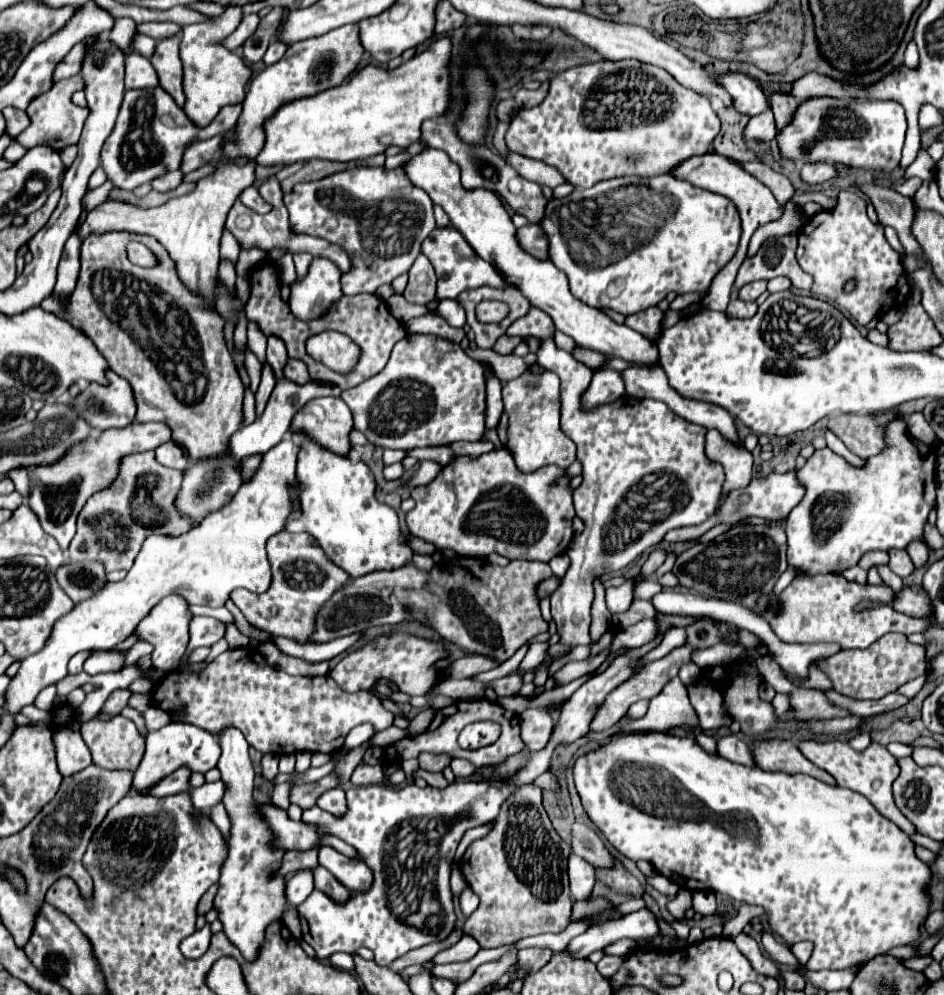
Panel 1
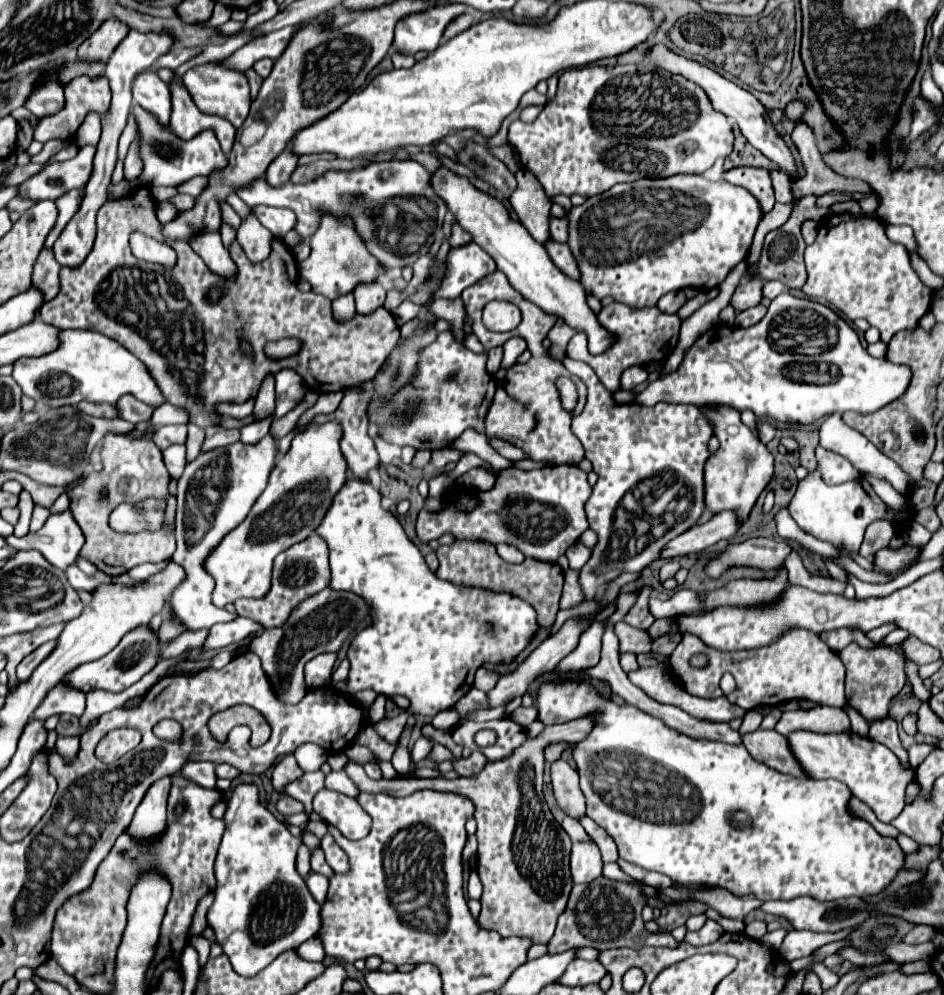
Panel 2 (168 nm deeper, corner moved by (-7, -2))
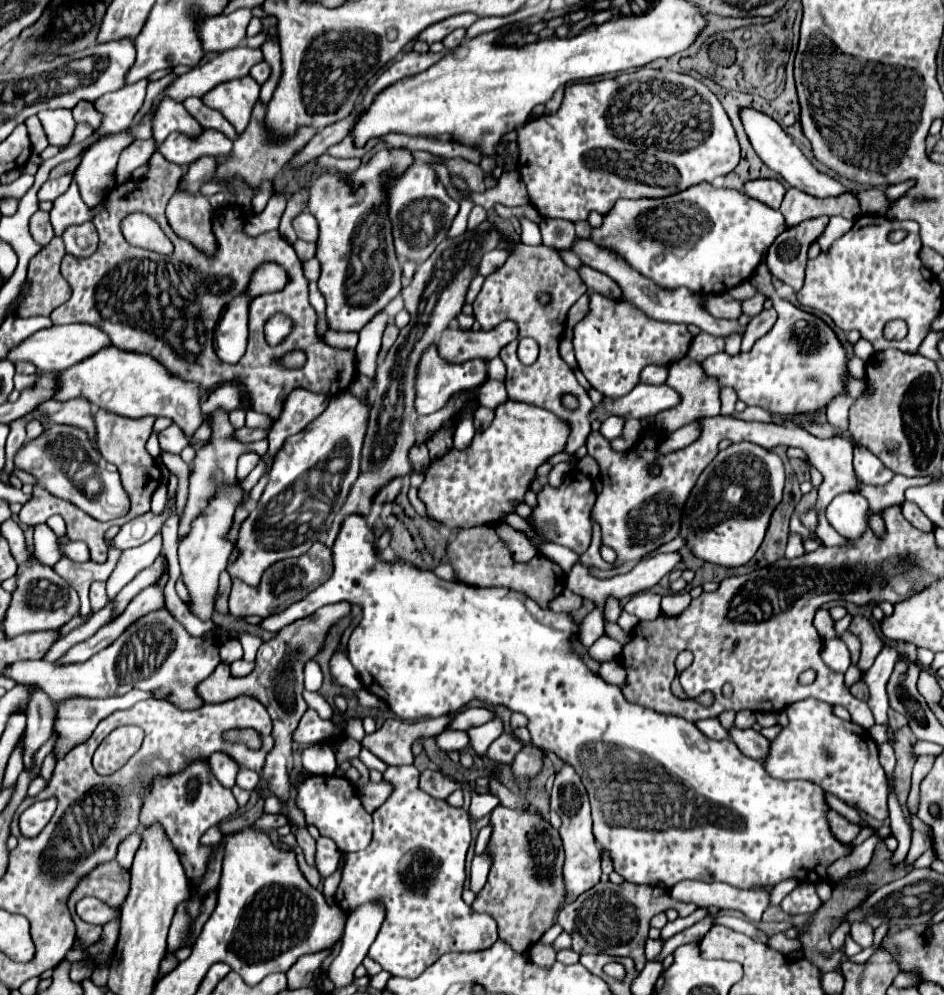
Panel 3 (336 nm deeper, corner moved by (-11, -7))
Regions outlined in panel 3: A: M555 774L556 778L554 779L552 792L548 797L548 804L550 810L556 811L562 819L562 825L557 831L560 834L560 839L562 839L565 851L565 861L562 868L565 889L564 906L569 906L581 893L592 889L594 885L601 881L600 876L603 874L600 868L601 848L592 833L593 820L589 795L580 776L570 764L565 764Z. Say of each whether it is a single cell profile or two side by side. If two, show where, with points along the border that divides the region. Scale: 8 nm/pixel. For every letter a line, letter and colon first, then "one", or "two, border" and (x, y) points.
A: one

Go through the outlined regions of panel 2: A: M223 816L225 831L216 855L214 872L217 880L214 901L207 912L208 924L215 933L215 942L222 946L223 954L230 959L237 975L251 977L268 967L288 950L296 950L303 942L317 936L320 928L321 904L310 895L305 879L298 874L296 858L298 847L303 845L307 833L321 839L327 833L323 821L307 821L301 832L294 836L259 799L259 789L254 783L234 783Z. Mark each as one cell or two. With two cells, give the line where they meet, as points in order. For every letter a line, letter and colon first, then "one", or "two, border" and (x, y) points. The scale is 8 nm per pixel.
A: one

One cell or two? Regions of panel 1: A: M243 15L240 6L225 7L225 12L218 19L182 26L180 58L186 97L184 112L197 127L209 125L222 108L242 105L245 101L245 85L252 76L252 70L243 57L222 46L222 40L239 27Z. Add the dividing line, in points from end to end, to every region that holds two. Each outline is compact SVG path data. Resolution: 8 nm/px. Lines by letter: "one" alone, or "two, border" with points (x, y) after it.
A: one

